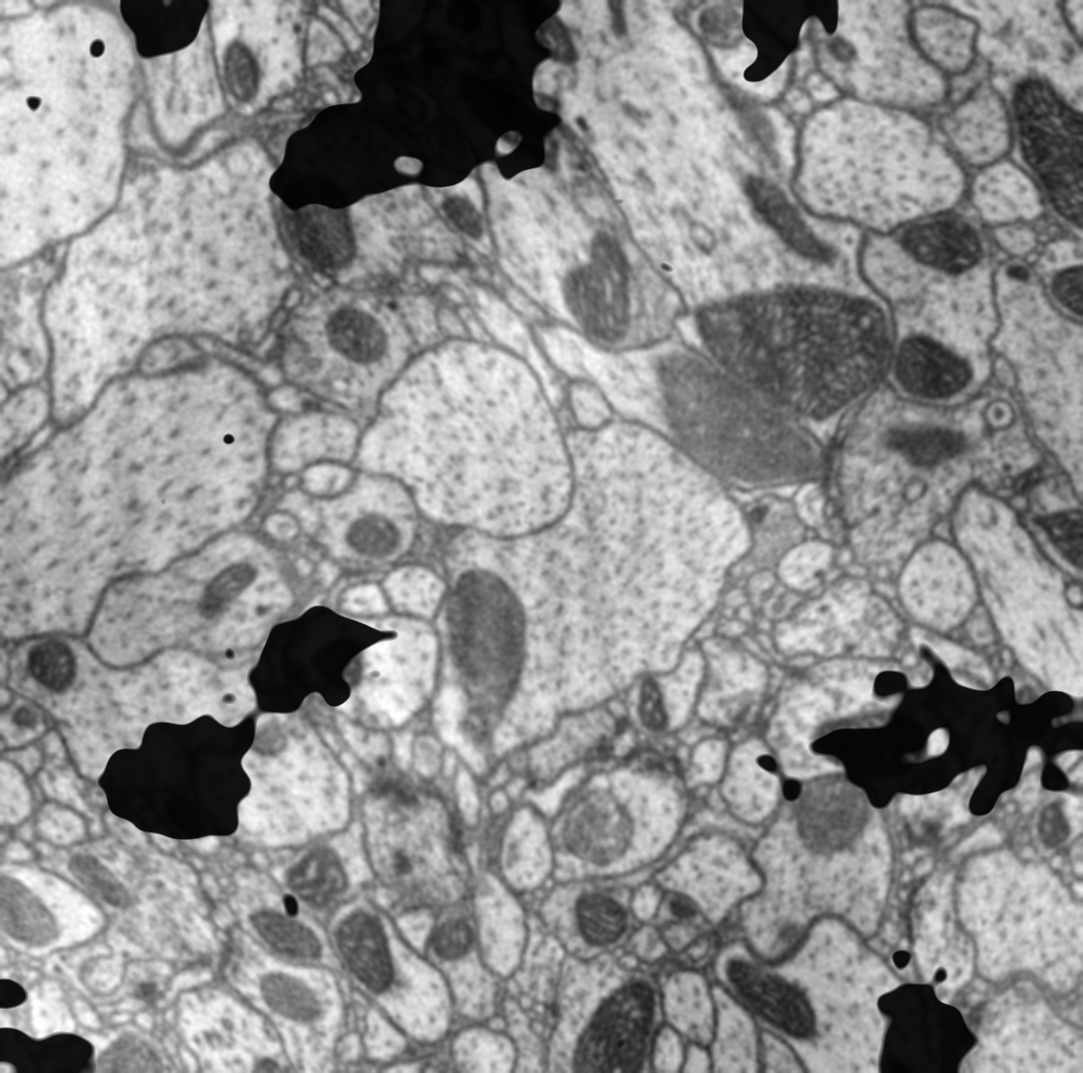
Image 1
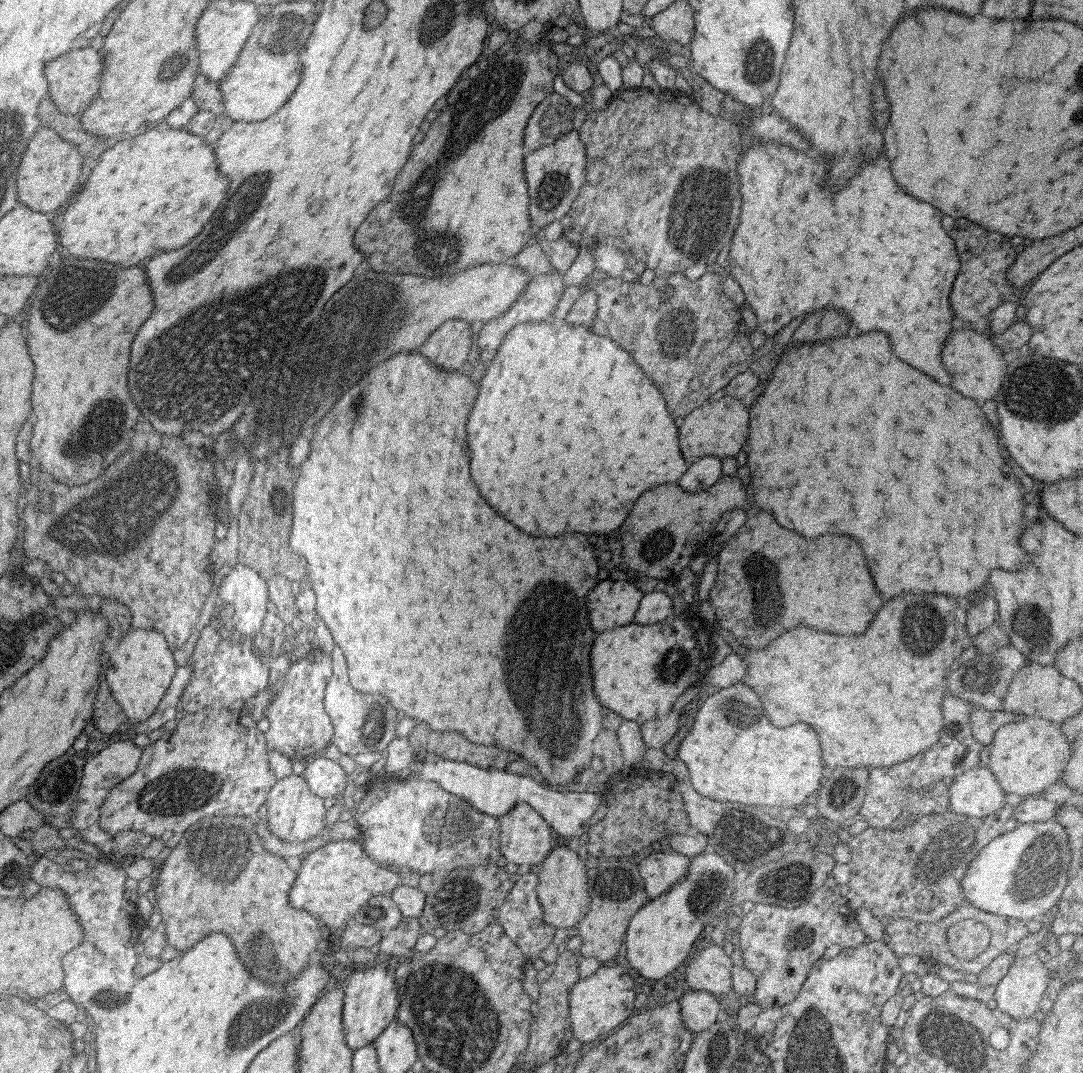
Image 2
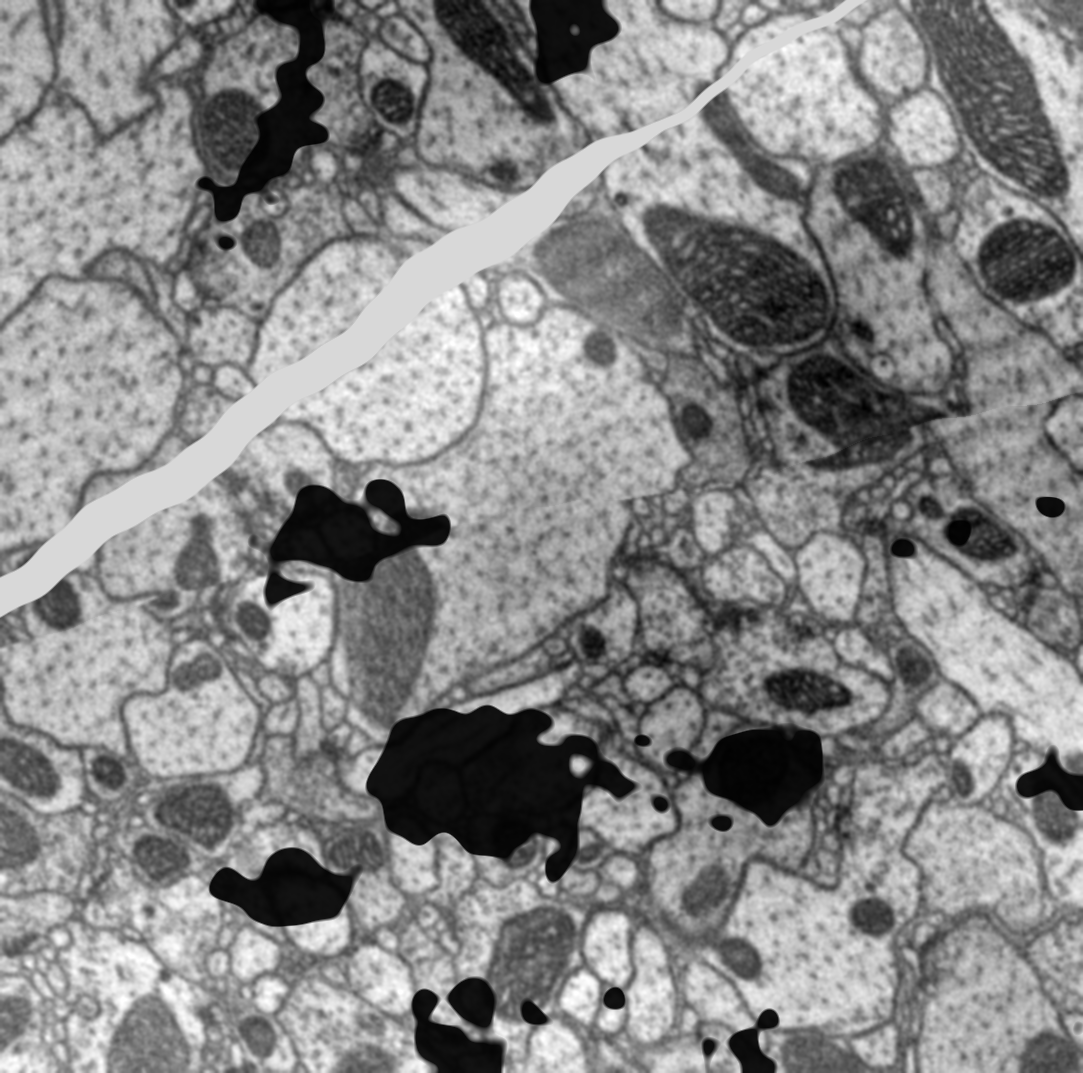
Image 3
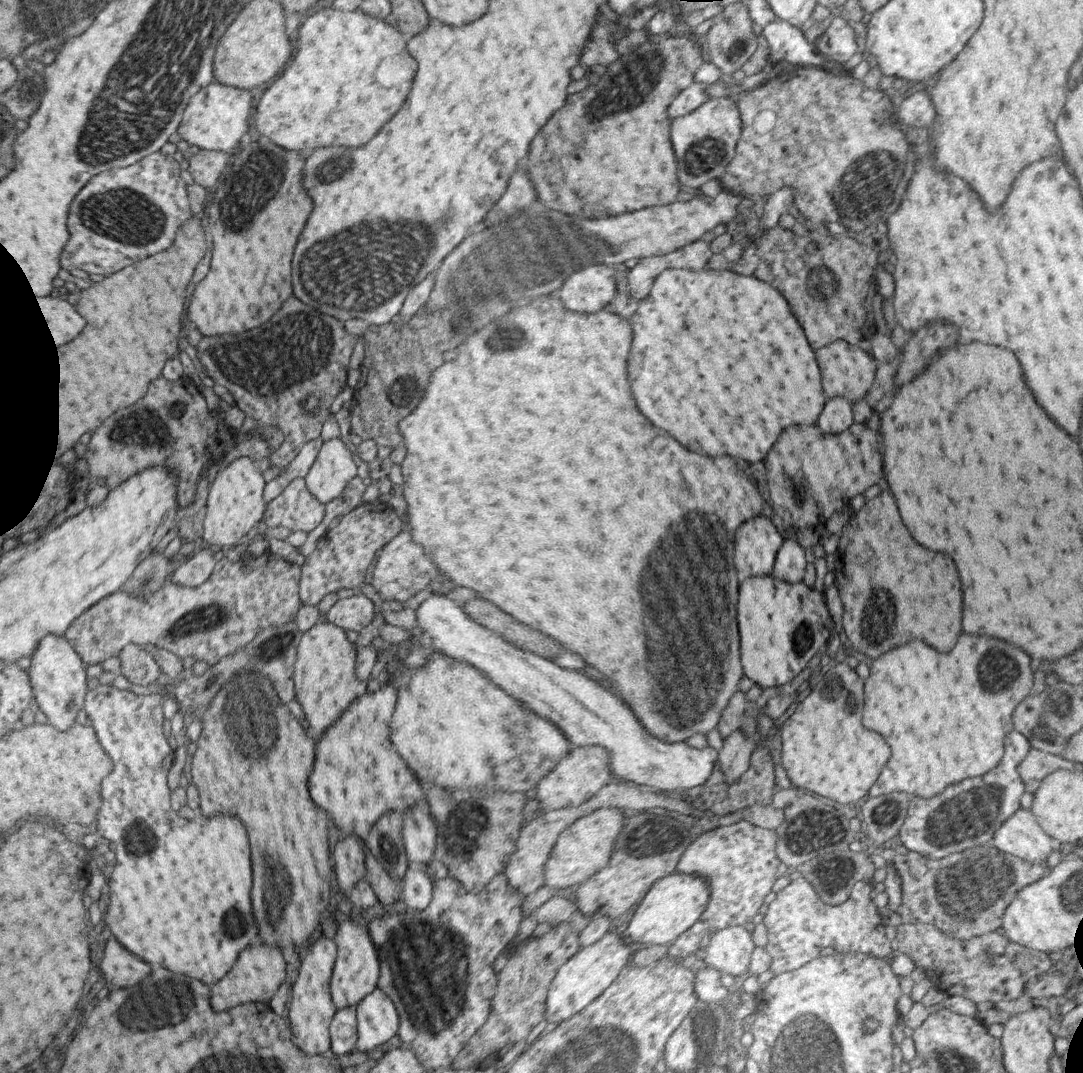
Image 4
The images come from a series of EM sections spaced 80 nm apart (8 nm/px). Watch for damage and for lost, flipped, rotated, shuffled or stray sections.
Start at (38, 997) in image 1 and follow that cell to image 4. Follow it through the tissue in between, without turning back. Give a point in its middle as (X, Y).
(1026, 1046)

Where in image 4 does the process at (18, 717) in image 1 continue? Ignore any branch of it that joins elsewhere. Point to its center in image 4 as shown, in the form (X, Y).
(1048, 720)

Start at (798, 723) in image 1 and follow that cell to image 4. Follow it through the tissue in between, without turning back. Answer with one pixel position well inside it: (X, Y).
(228, 609)

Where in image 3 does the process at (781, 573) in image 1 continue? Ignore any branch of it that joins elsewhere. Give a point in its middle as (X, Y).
(713, 512)

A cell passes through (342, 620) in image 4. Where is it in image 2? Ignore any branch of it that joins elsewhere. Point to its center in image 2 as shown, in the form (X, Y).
(327, 780)

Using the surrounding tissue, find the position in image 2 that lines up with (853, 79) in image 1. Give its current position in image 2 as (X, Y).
(153, 110)

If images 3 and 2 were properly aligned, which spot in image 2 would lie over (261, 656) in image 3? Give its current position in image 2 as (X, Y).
(671, 699)

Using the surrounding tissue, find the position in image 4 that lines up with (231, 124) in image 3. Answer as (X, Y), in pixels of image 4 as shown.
(866, 177)

